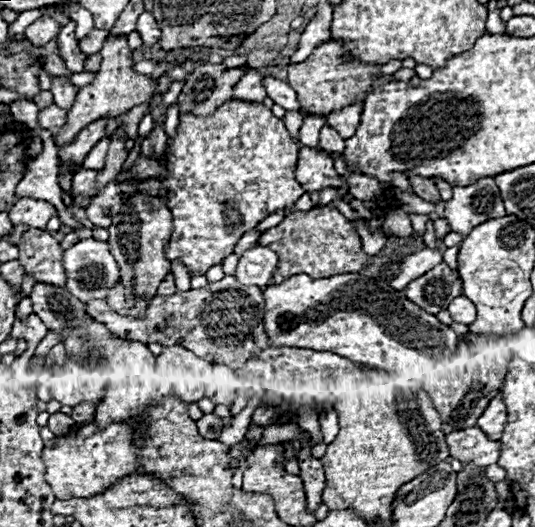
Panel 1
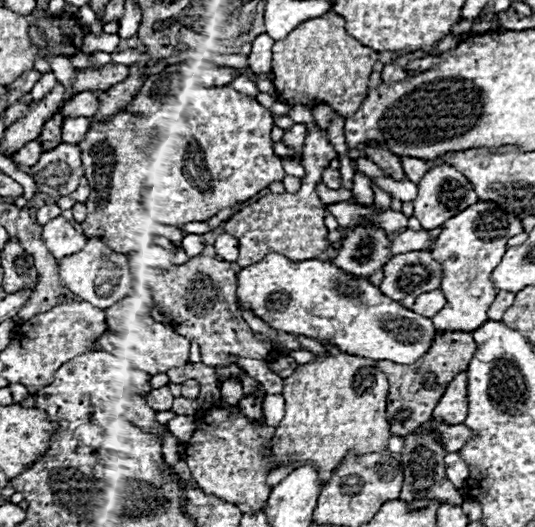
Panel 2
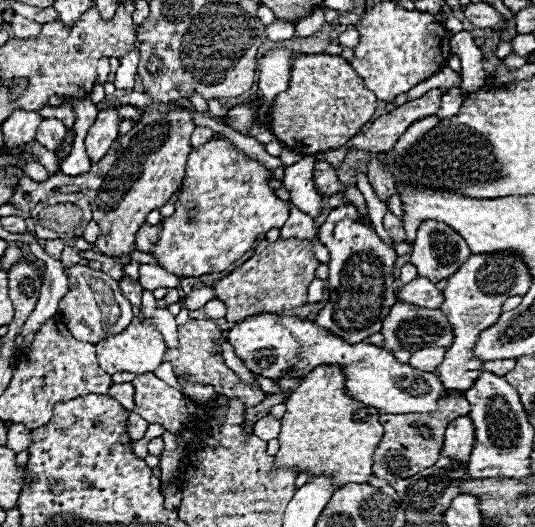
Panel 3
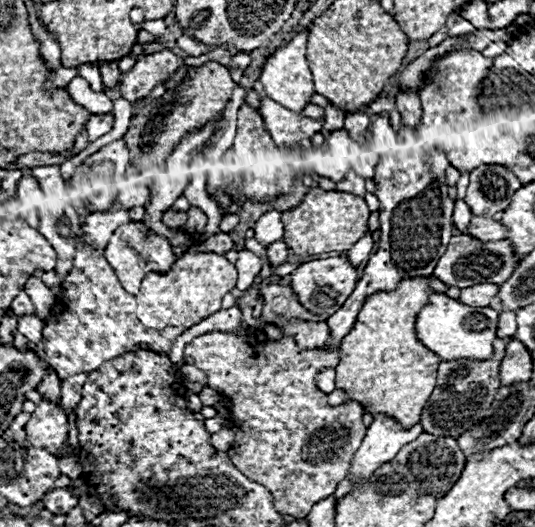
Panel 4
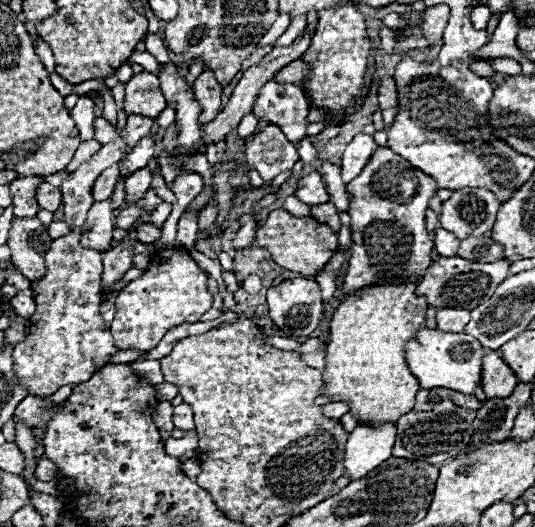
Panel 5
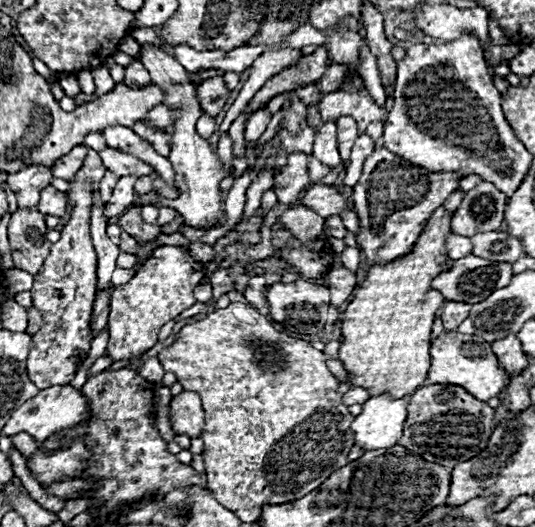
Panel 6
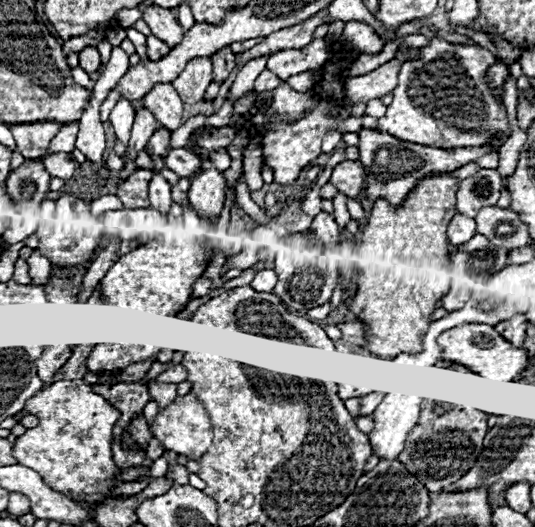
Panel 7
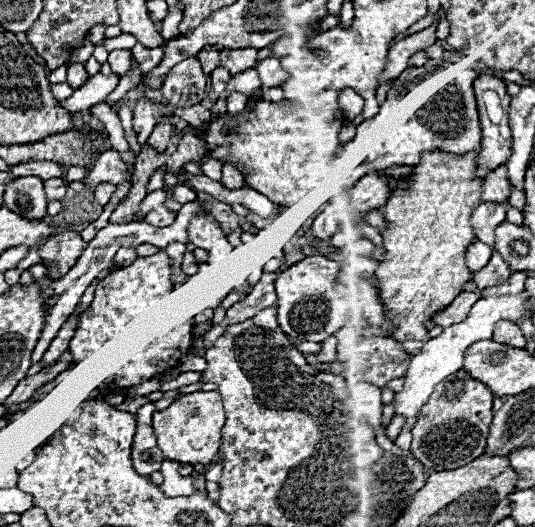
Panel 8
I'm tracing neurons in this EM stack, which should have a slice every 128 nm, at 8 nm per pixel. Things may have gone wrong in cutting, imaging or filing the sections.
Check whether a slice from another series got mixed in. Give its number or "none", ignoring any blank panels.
none

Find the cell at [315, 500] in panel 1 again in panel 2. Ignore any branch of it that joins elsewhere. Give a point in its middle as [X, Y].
[251, 407]

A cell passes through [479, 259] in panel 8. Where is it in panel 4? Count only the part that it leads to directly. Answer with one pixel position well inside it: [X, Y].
[462, 216]

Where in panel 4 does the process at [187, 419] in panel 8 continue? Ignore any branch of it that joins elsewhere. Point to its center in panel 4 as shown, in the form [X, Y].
[209, 396]

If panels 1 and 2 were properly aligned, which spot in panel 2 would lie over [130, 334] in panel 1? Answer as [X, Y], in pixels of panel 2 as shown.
[95, 314]

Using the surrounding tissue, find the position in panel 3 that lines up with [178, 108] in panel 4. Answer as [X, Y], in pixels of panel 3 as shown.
[144, 158]

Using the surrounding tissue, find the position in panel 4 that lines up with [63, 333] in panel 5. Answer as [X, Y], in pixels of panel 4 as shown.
[90, 307]

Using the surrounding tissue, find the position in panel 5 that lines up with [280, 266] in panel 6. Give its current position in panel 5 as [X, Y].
[279, 259]

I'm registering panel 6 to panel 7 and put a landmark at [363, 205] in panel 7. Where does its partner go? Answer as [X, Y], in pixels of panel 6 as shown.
[368, 234]

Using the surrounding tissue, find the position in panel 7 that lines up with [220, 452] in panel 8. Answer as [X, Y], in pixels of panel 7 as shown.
[212, 448]

